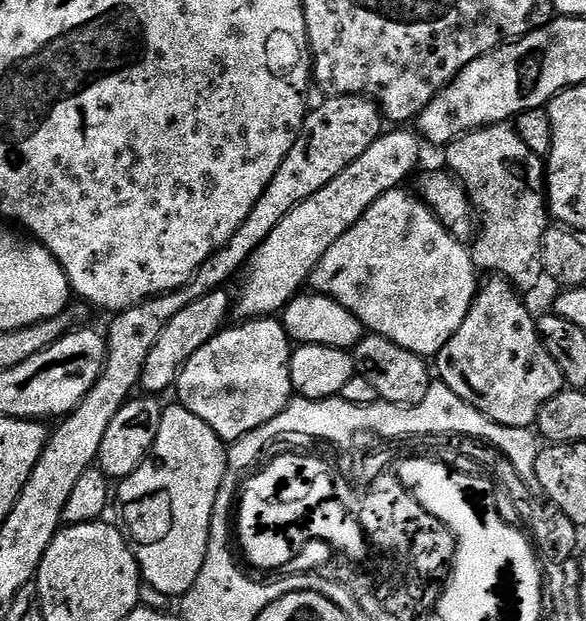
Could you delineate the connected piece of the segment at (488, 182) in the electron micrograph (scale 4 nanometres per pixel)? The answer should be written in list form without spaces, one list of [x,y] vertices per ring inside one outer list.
[[[510,122],[494,123],[491,127],[478,127],[475,131],[465,133],[461,137],[457,137],[453,142],[446,144],[445,151],[447,151],[446,170],[450,171],[452,175],[456,175],[463,182],[467,195],[471,199],[471,206],[474,207],[477,216],[477,234],[469,247],[471,259],[474,261],[476,268],[480,272],[491,271],[487,273],[506,279],[508,283],[512,283],[520,292],[526,293],[526,291],[533,290],[538,285],[539,278],[542,280],[545,275],[543,270],[543,238],[549,226],[549,208],[545,190],[544,160],[537,153],[533,153],[533,149],[529,149],[529,145],[525,145],[525,141],[521,141],[518,130]]]

